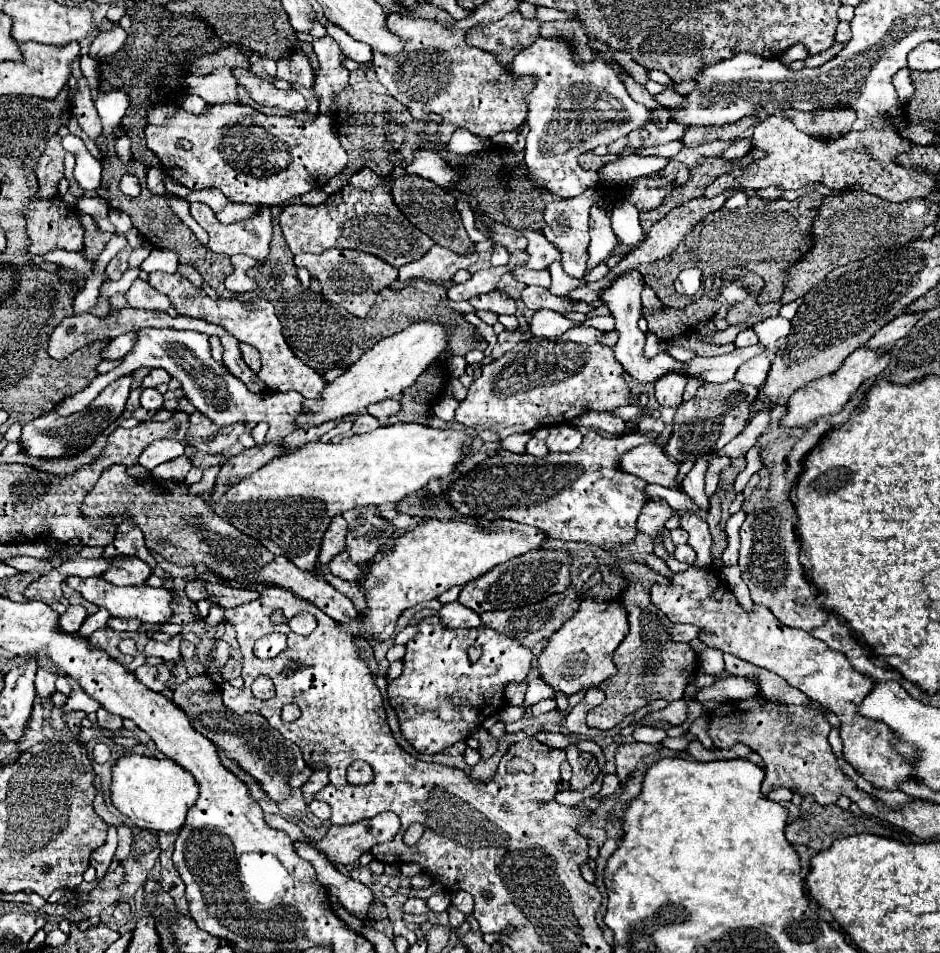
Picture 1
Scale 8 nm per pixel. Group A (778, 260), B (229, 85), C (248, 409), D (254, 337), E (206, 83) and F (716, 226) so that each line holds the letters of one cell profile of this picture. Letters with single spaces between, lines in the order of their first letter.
A F
B E
C
D

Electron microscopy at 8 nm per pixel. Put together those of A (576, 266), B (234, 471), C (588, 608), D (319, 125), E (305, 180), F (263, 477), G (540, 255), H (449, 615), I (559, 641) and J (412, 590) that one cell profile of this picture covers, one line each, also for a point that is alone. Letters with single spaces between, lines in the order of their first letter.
A
B
C I
D E
F
G
H
J

